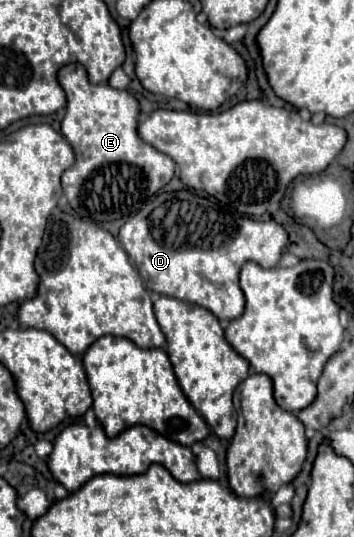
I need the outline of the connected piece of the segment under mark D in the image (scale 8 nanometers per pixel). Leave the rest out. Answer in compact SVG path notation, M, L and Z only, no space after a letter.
M177 190L165 192L155 196L147 202L129 222L123 224L119 230L119 242L135 262L141 272L145 286L153 292L167 294L191 304L199 304L211 310L219 320L233 320L239 318L245 310L245 296L239 286L239 272L241 266L249 260L261 264L263 268L273 268L283 256L283 250L289 242L287 230L269 220L251 220L245 216L231 216L231 214L217 214L217 210L209 204L209 200L193 190Z

